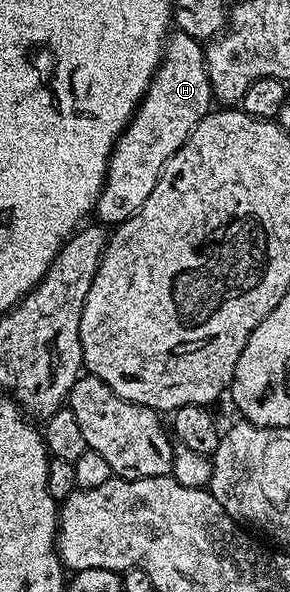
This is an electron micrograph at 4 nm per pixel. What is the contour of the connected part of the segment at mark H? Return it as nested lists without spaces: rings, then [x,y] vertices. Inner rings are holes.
[[[176,29],[163,47],[163,58],[151,83],[143,93],[143,101],[131,115],[111,153],[107,165],[107,179],[95,205],[93,214],[100,223],[114,228],[132,218],[149,200],[149,192],[157,184],[165,164],[185,144],[193,128],[213,109],[211,81],[207,71],[207,56],[200,39]]]

